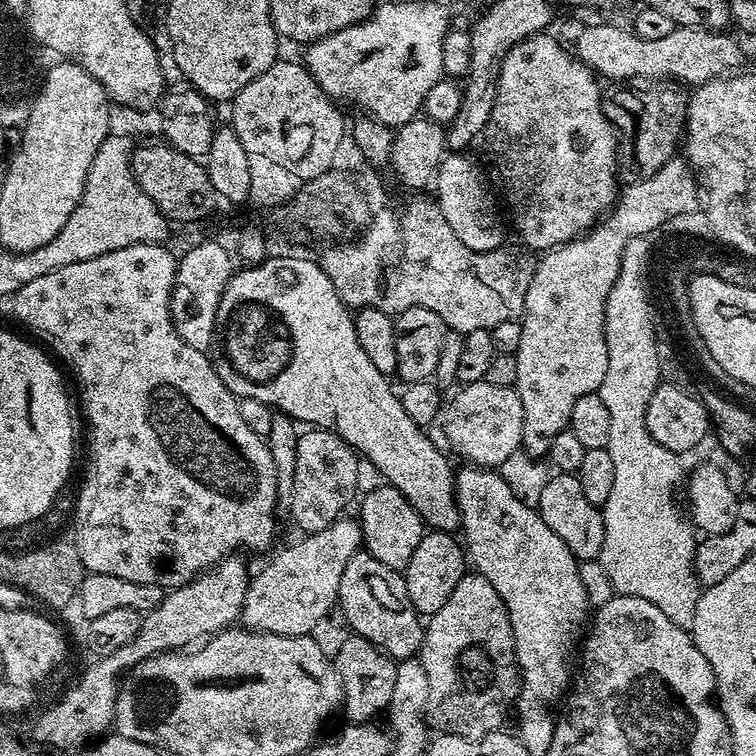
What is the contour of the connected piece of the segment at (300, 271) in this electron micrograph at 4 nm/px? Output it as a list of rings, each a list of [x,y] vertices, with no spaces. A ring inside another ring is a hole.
[[[269,255],[255,266],[244,266],[244,269],[237,271],[232,280],[228,283],[228,289],[220,299],[219,314],[216,319],[220,329],[218,332],[218,348],[220,344],[220,357],[215,357],[216,372],[222,378],[225,386],[232,391],[232,395],[237,398],[258,398],[258,402],[266,402],[266,406],[275,410],[277,413],[290,416],[301,425],[313,424],[314,427],[329,428],[329,433],[335,434],[339,439],[351,444],[361,457],[366,458],[384,475],[383,479],[392,487],[396,488],[414,506],[414,510],[420,515],[429,529],[437,532],[455,533],[461,527],[460,507],[456,504],[456,477],[454,468],[448,465],[448,460],[444,457],[445,449],[435,444],[427,436],[425,429],[402,410],[397,389],[392,389],[389,377],[384,376],[376,367],[370,363],[370,358],[366,358],[366,350],[358,342],[356,333],[356,321],[348,305],[342,302],[342,298],[334,290],[334,282],[320,267],[315,259],[307,260],[304,256],[275,256]]]

